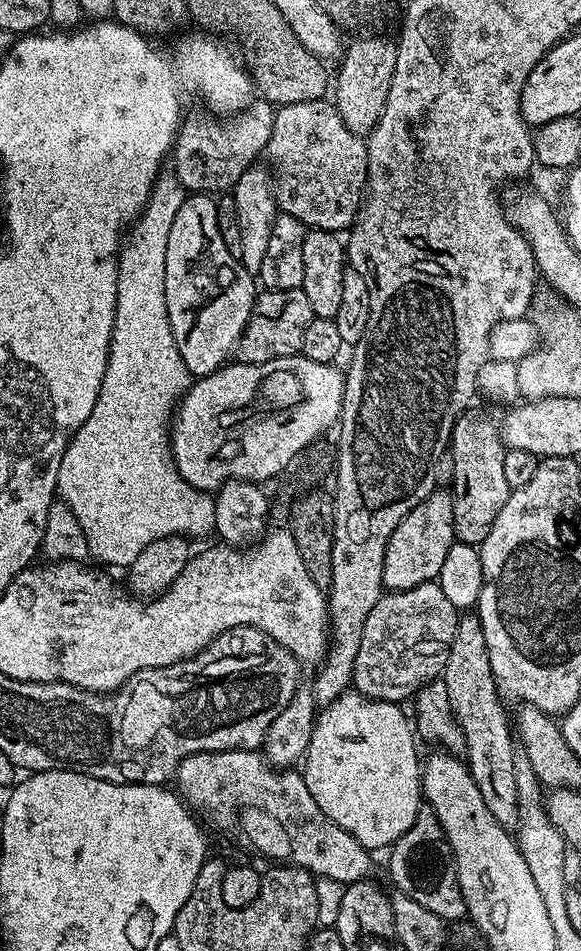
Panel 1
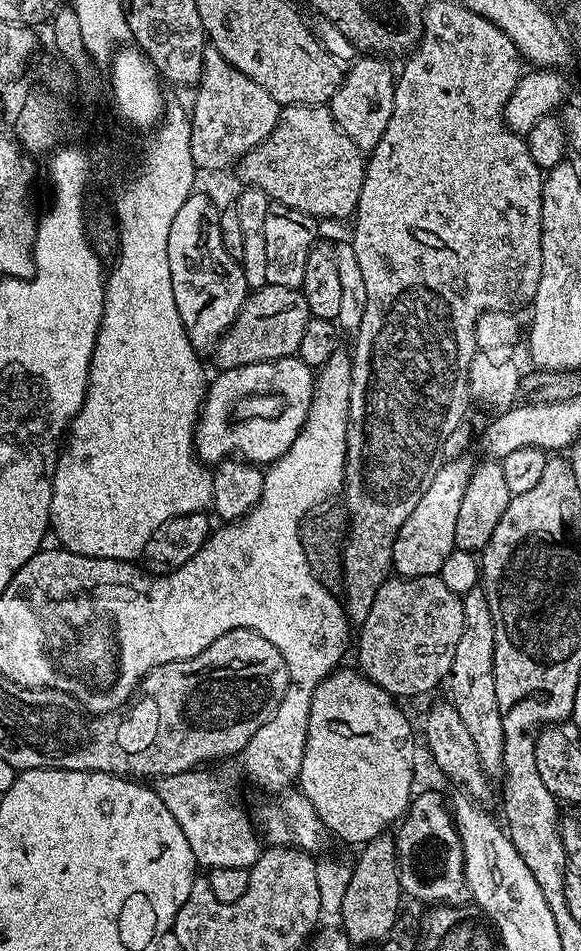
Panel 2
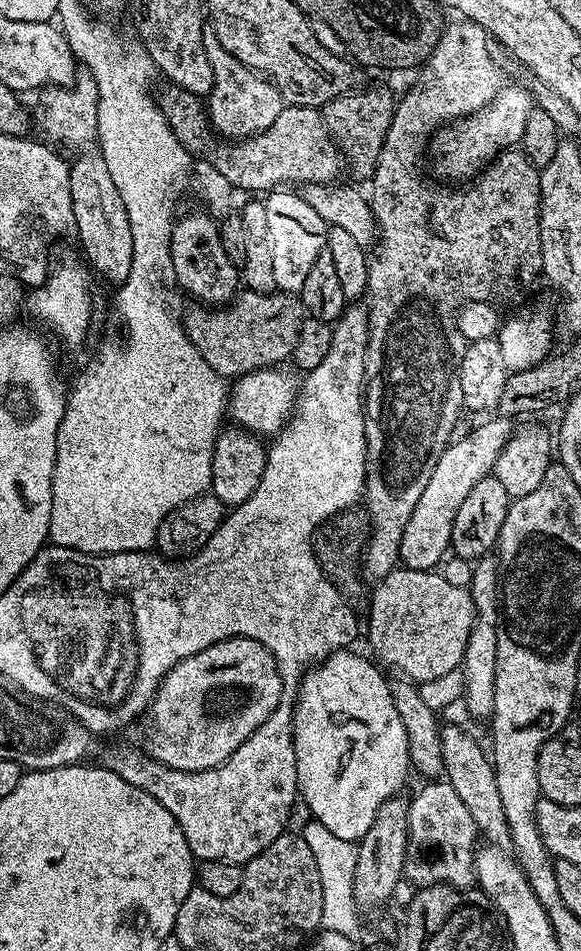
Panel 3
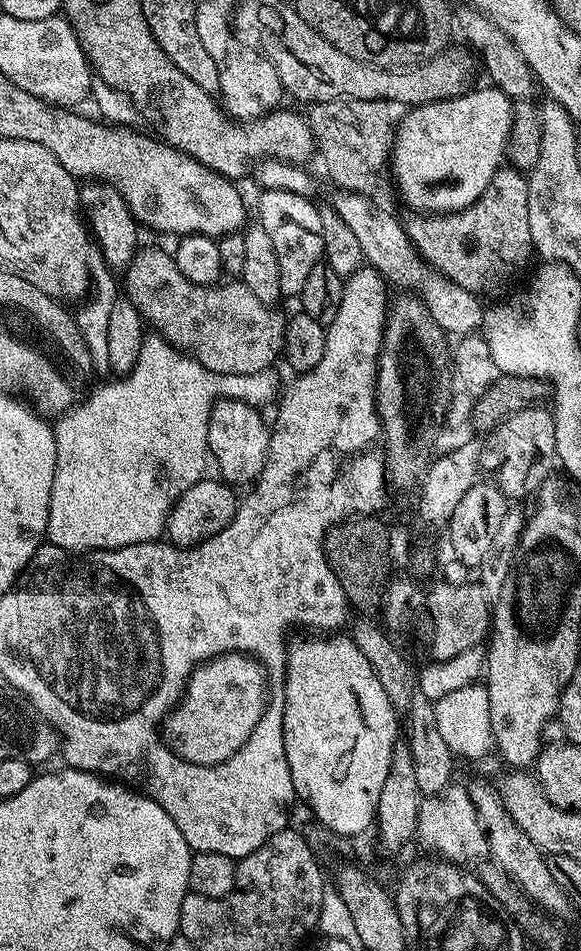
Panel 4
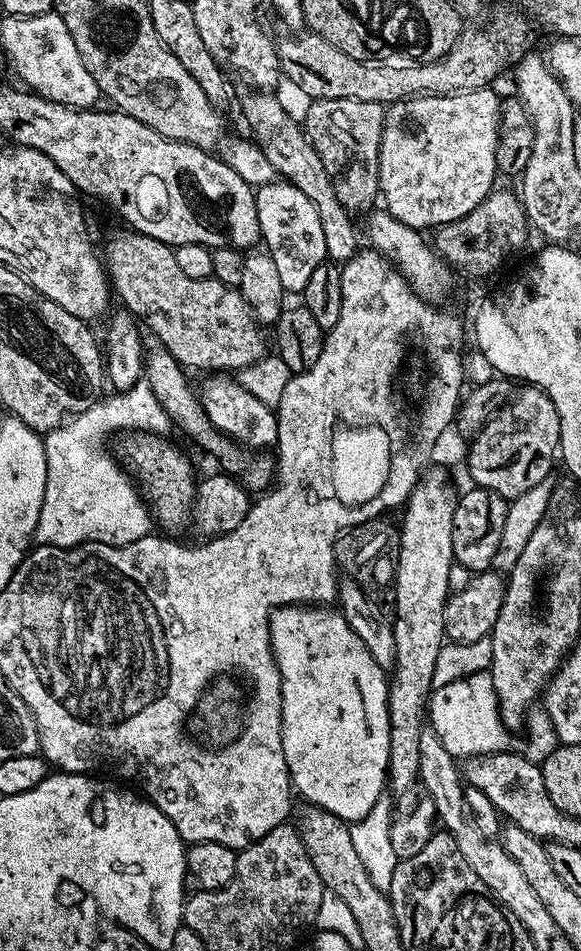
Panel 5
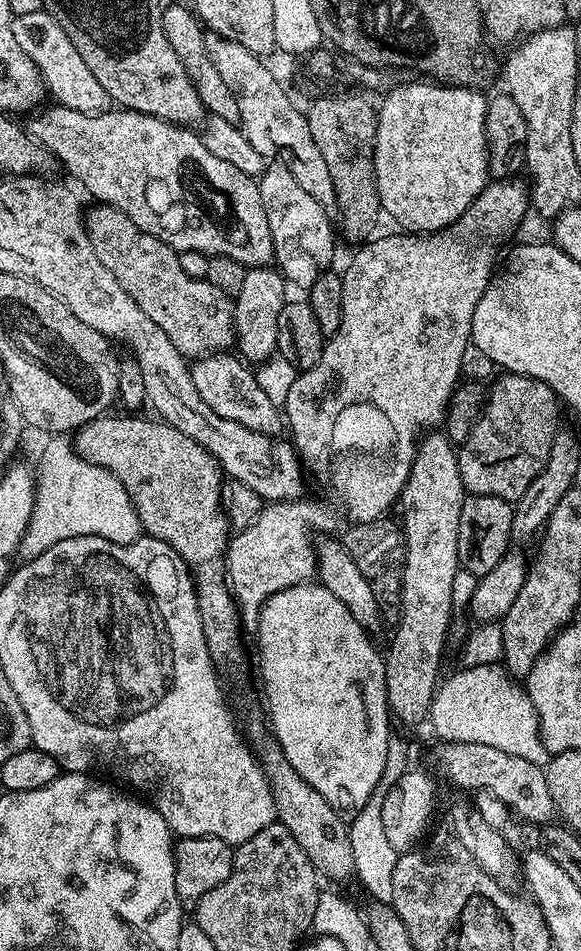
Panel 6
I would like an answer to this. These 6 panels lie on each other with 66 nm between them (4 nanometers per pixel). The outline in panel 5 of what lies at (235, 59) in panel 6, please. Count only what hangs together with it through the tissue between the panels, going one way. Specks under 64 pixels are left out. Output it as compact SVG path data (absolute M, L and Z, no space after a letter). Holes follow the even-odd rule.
M252 94L244 100L244 116L253 128L254 139L260 145L270 164L276 168L277 173L288 183L298 186L310 202L314 202L314 210L318 210L318 218L322 222L322 235L326 242L328 260L337 265L344 265L350 258L354 258L362 248L362 236L356 233L352 225L353 213L338 202L338 194L334 194L334 182L330 174L326 174L326 166L318 158L314 146L309 142L303 127L284 109L284 104L276 94Z

